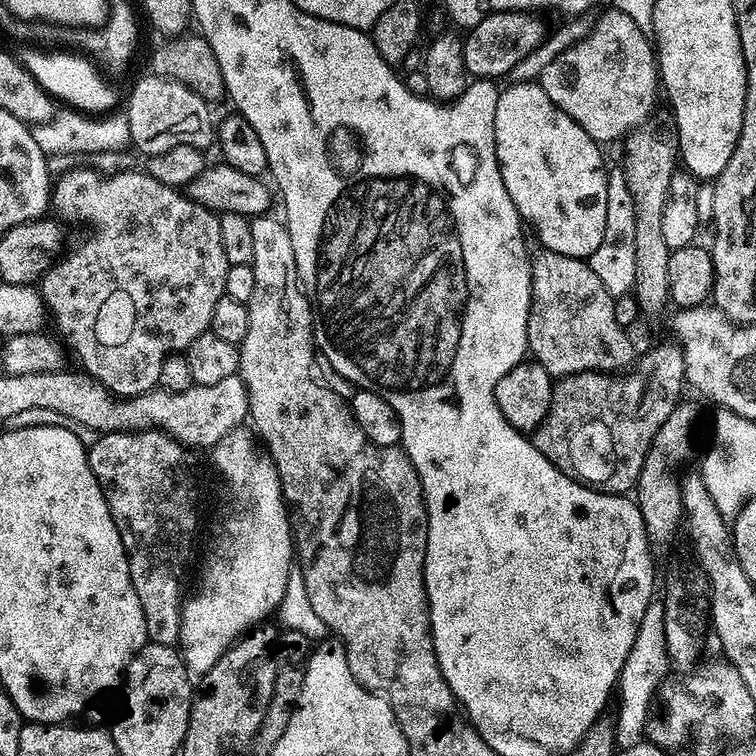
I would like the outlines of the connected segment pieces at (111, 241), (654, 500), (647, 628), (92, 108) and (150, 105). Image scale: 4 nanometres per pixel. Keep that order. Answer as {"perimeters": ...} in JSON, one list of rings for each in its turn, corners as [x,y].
{"perimeters":[[[[68,168],[57,180],[55,177],[54,183],[51,185],[50,208],[61,221],[67,222],[69,225],[71,225],[70,223],[76,224],[81,220],[82,223],[92,227],[92,233],[69,256],[61,255],[38,280],[38,291],[40,297],[44,299],[47,315],[51,319],[52,316],[56,319],[57,330],[55,329],[55,331],[58,333],[59,339],[70,353],[71,359],[73,356],[81,364],[77,365],[87,375],[93,376],[112,395],[123,398],[152,391],[160,383],[160,370],[165,358],[183,353],[190,346],[190,342],[194,342],[194,338],[209,331],[210,314],[214,312],[214,305],[218,302],[218,298],[224,296],[229,264],[222,248],[219,215],[211,208],[194,202],[181,189],[171,188],[158,182],[158,178],[154,178],[146,170],[112,172],[109,176],[99,176],[92,168]]],[[[681,402],[675,410],[670,414],[670,418],[666,418],[666,422],[662,422],[662,426],[658,430],[656,437],[652,439],[650,450],[646,454],[646,462],[642,466],[642,474],[638,474],[638,482],[634,489],[634,499],[638,510],[642,514],[642,522],[646,526],[646,534],[648,535],[648,544],[652,547],[653,553],[660,554],[664,552],[672,544],[672,535],[676,530],[681,529],[684,520],[684,507],[682,506],[682,494],[680,493],[680,480],[675,476],[676,467],[683,460],[688,460],[692,456],[692,435],[696,432],[696,408],[688,402]]],[[[654,600],[648,604],[642,621],[638,626],[634,643],[630,653],[622,666],[622,674],[616,687],[614,708],[616,704],[616,716],[613,717],[613,736],[617,749],[623,750],[638,745],[646,734],[647,723],[652,710],[650,706],[666,672],[670,665],[665,650],[665,610],[663,601]]],[[[36,46],[23,47],[19,60],[48,95],[67,107],[88,115],[105,115],[117,107],[116,94],[104,80],[105,75],[88,57],[70,50],[41,49]]],[[[145,74],[132,88],[128,96],[126,115],[130,122],[131,143],[136,144],[145,157],[156,152],[170,150],[170,146],[189,144],[201,150],[208,150],[214,144],[214,119],[209,101],[202,99],[194,90],[182,86],[165,76]]]]}

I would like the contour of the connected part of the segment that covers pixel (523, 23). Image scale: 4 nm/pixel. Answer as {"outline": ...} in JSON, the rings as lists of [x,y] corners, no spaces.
{"outline":[[[494,12],[473,28],[467,29],[463,37],[465,70],[472,78],[501,78],[507,77],[530,50],[541,44],[546,35],[546,27],[536,14],[521,12]]]}

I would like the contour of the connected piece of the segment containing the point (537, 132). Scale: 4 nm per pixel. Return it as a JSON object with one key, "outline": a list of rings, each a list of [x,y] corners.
{"outline":[[[539,82],[509,85],[501,91],[498,110],[494,110],[496,157],[502,182],[506,182],[506,194],[510,194],[521,221],[536,231],[547,251],[581,258],[592,256],[602,242],[602,234],[606,234],[608,172],[600,153],[601,145],[592,140],[570,114],[558,110],[558,106],[546,98],[546,90],[542,90]]]}

